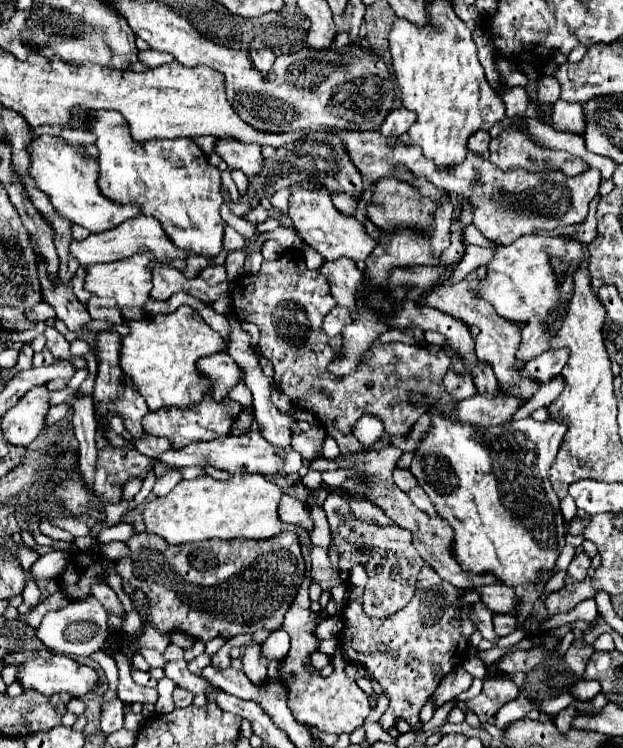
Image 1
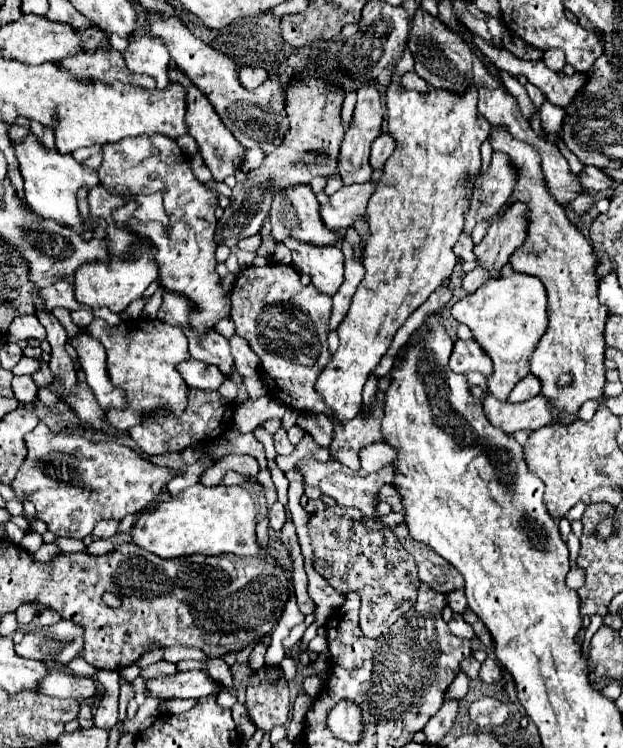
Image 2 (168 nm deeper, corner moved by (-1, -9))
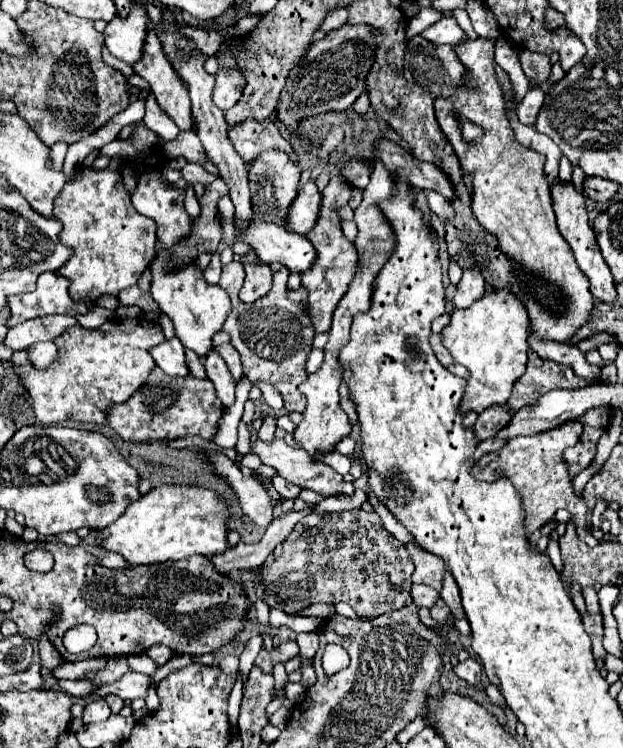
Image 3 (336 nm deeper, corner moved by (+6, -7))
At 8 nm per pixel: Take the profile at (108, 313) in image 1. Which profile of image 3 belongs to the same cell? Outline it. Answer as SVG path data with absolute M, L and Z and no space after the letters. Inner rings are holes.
M61 314L35 318L19 324L17 328L11 328L5 336L5 344L13 350L23 350L37 342L47 342L59 336L59 332L63 332L69 326L75 326L75 322L77 320L73 316L61 316Z

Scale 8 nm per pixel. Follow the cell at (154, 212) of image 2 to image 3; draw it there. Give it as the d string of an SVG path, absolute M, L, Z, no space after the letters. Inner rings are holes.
M81 166L81 174L73 180L69 180L63 186L63 192L55 198L55 216L61 220L63 230L59 232L59 242L73 250L71 260L59 268L59 276L69 280L69 294L75 302L97 302L101 294L113 294L117 296L123 288L129 288L137 284L143 270L149 266L149 262L155 258L155 232L157 224L155 220L141 216L131 206L131 196L127 194L121 174L113 168L97 170L93 166Z

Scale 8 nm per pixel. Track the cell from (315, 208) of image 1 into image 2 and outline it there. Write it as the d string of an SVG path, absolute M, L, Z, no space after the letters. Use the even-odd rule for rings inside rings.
M308 184L292 186L274 194L274 202L270 208L270 222L272 222L272 234L278 242L282 242L284 238L294 238L298 242L310 242L312 246L334 246L338 244L338 238L342 238L338 230L330 230L322 222L320 204Z

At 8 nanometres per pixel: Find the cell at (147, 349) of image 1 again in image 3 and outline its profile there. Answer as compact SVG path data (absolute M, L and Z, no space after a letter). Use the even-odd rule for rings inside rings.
M113 318L105 324L101 324L95 330L85 330L81 326L67 328L61 336L57 336L53 342L57 346L57 360L51 362L51 366L39 370L31 364L29 352L27 350L17 350L11 356L11 364L15 370L15 376L19 378L19 384L27 390L27 394L33 398L33 410L37 420L43 424L57 424L57 422L67 422L67 420L77 420L77 422L93 422L93 424L103 424L107 406L111 404L121 404L131 398L131 394L147 380L151 368L153 368L153 358L149 356L149 348L157 346L165 340L159 324L155 324L151 318Z

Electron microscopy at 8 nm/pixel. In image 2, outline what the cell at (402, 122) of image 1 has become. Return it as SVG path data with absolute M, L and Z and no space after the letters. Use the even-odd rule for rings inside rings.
M380 134L374 142L372 142L372 152L370 152L370 164L376 168L382 168L386 158L390 158L390 154L394 152L394 140L390 138L390 134Z

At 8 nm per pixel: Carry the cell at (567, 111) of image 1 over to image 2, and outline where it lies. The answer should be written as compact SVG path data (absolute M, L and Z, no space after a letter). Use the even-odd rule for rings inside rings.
M544 102L540 108L540 116L542 116L542 126L548 134L562 134L562 122L564 122L564 108L554 106L552 102Z

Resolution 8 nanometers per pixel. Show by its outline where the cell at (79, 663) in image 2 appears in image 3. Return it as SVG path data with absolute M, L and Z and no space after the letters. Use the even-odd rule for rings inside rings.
M41 636L41 640L37 642L37 648L39 648L39 658L41 658L41 664L49 670L53 670L55 666L63 664L63 658L61 654L53 648L53 644L47 640L47 636Z

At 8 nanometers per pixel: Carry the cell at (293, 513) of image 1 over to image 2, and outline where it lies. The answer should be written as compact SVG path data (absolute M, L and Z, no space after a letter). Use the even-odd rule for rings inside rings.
M276 502L272 506L272 510L270 510L270 528L274 532L280 532L282 526L284 526L284 522L286 522L286 508L280 502Z

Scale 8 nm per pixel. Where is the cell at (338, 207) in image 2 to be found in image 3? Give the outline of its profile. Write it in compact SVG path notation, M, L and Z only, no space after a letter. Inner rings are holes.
M309 180L303 188L299 188L299 196L295 196L295 204L291 204L291 212L287 212L285 230L307 234L319 216L321 194L313 180Z

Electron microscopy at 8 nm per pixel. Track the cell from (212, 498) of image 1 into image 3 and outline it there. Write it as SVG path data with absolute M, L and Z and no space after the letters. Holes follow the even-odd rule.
M157 486L143 494L107 528L99 528L101 546L121 554L131 566L181 560L193 554L213 556L227 550L227 506L211 490L191 486Z

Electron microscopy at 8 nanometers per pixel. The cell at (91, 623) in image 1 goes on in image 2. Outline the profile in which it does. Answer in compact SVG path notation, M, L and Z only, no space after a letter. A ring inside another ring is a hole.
M60 620L50 626L32 628L20 644L16 654L30 660L68 664L78 658L84 646L84 630L76 622Z

